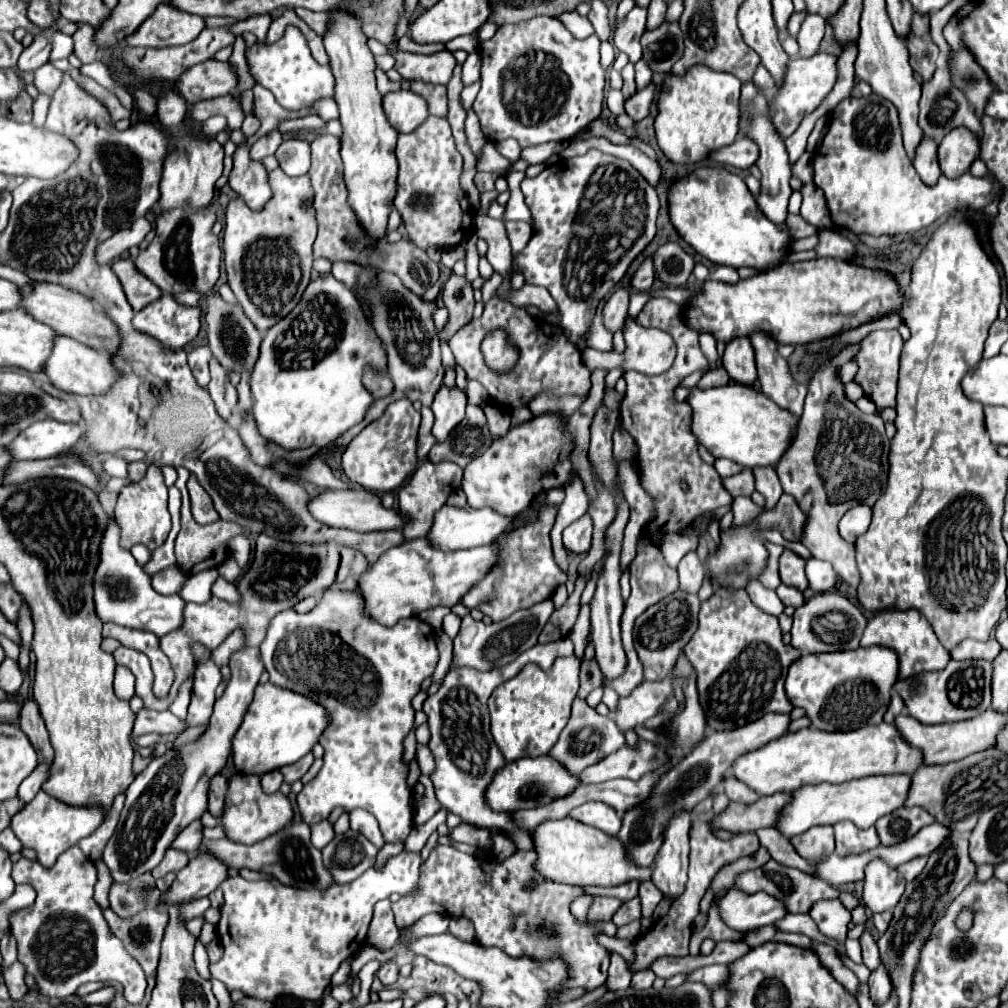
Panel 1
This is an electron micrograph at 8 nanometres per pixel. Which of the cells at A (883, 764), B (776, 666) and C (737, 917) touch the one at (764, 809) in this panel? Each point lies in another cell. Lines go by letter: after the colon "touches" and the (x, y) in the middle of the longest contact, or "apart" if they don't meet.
A: touches (775, 792)
B: apart
C: apart

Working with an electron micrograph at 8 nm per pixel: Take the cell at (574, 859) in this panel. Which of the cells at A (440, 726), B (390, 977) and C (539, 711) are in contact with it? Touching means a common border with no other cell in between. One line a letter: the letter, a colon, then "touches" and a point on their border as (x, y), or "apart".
A: touches (532, 841)
B: apart
C: apart

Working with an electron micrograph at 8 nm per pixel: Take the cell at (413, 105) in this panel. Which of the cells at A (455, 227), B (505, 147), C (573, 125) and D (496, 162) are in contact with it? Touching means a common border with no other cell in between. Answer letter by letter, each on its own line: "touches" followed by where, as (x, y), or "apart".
A: touches (416, 127)
B: apart
C: apart
D: apart

